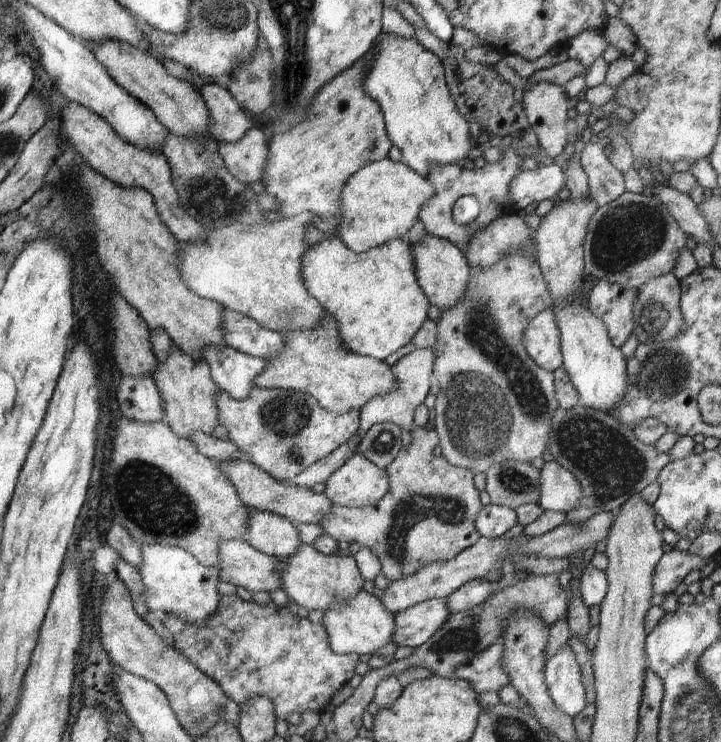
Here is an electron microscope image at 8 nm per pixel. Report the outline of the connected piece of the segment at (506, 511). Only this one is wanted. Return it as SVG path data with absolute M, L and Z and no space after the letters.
M488 505L482 508L478 518L474 520L474 526L480 537L488 539L501 538L518 522L516 512L507 507Z

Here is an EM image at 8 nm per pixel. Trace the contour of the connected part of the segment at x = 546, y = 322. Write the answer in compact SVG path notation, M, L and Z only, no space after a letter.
M553 308L540 312L526 328L523 342L530 359L552 373L563 367L560 332L555 318Z

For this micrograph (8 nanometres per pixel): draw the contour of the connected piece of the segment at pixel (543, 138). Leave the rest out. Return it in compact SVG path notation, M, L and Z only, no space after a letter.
M529 82L523 91L523 110L530 128L536 134L539 146L544 148L548 157L552 159L560 156L567 145L568 132L565 130L569 120L567 112L574 100L566 98L564 88L548 82Z

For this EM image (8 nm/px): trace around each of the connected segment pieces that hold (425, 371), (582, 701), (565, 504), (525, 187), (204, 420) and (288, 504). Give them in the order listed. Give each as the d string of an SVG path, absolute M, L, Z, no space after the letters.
M416 349L410 354L406 354L403 358L400 358L394 366L390 367L392 374L396 376L396 390L392 392L386 392L382 396L376 396L372 400L368 400L364 407L359 411L359 427L355 436L358 436L358 445L362 441L362 438L366 436L366 432L372 428L374 424L382 424L384 422L392 422L396 424L400 429L412 432L412 426L414 426L414 418L416 408L424 404L426 397L430 394L430 388L433 386L433 372L434 372L434 350L428 349Z
M570 646L560 648L545 664L546 687L554 706L572 718L587 706L582 672Z
M546 462L540 470L540 498L537 504L546 511L564 512L578 509L582 488L578 478L557 464Z
M539 166L536 170L520 172L510 182L510 202L518 212L532 202L552 200L566 186L566 176L560 166Z
M178 349L168 356L168 360L159 360L158 366L154 368L151 378L154 380L156 388L158 388L160 396L162 396L162 402L164 402L164 404L162 404L164 410L166 410L164 422L172 432L174 432L175 436L189 441L192 434L198 434L200 432L212 436L216 426L219 425L216 396L218 396L218 392L222 392L222 390L220 386L212 380L208 364L206 364L205 361L198 360L198 362L196 362L196 360L190 358L186 352L182 352L182 350Z
M230 460L230 462L222 463L222 474L234 484L240 500L248 509L270 512L293 523L316 524L316 526L320 526L320 520L324 516L330 516L330 512L332 512L333 503L324 493L316 494L312 489L296 488L284 481L275 480L248 460Z

